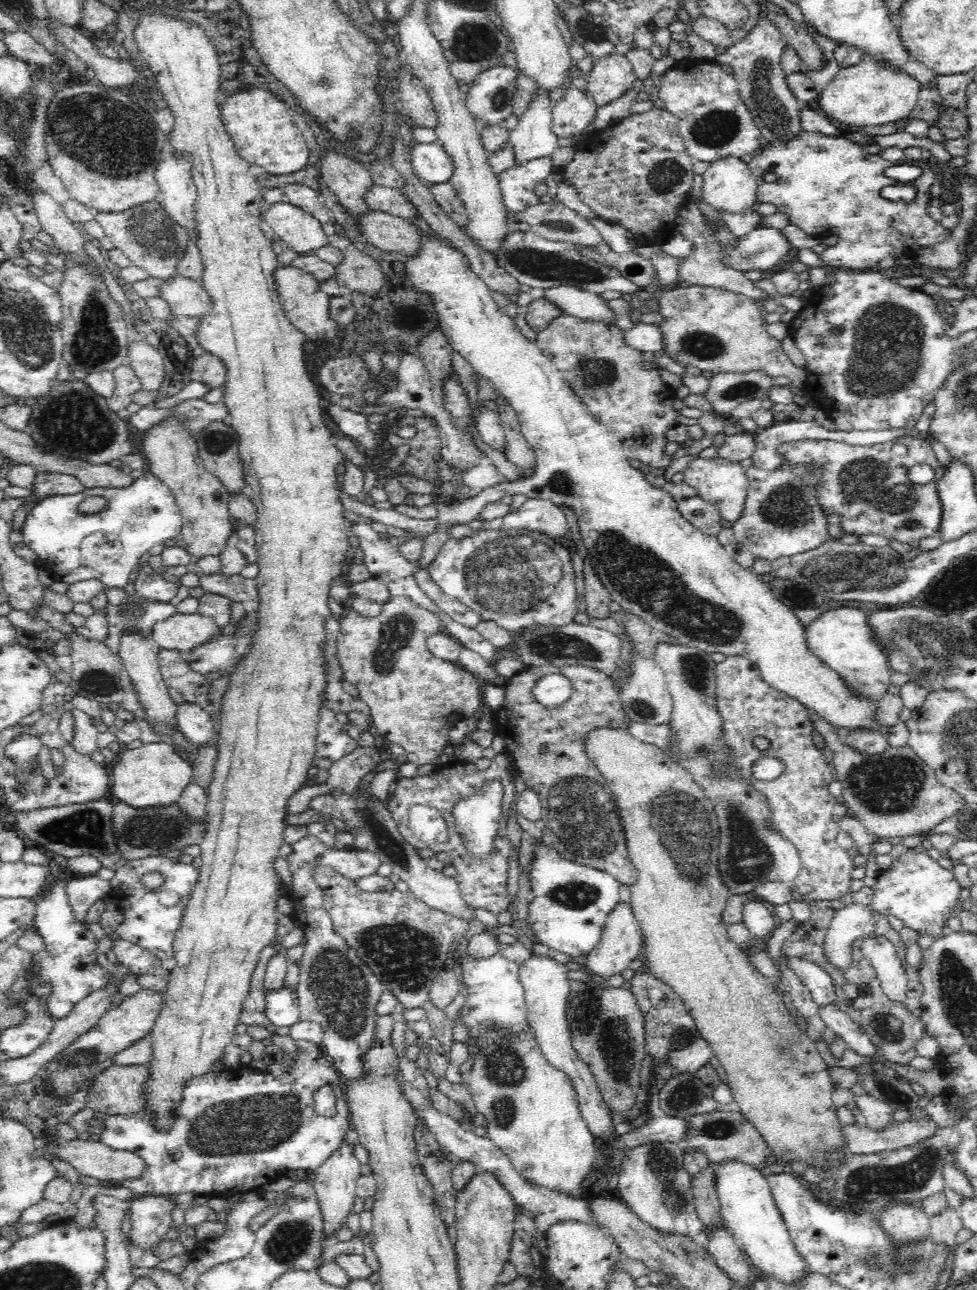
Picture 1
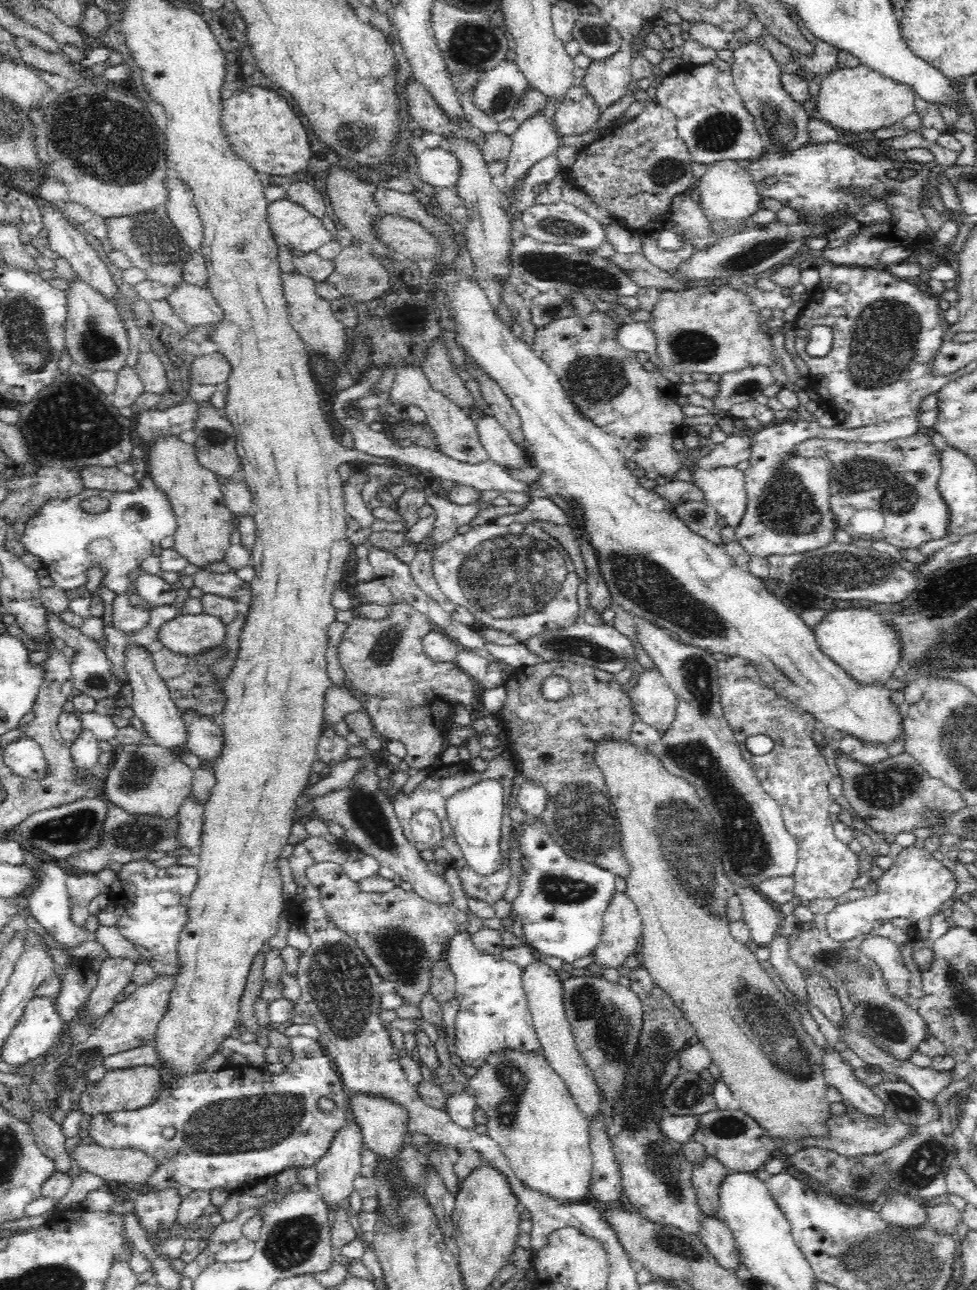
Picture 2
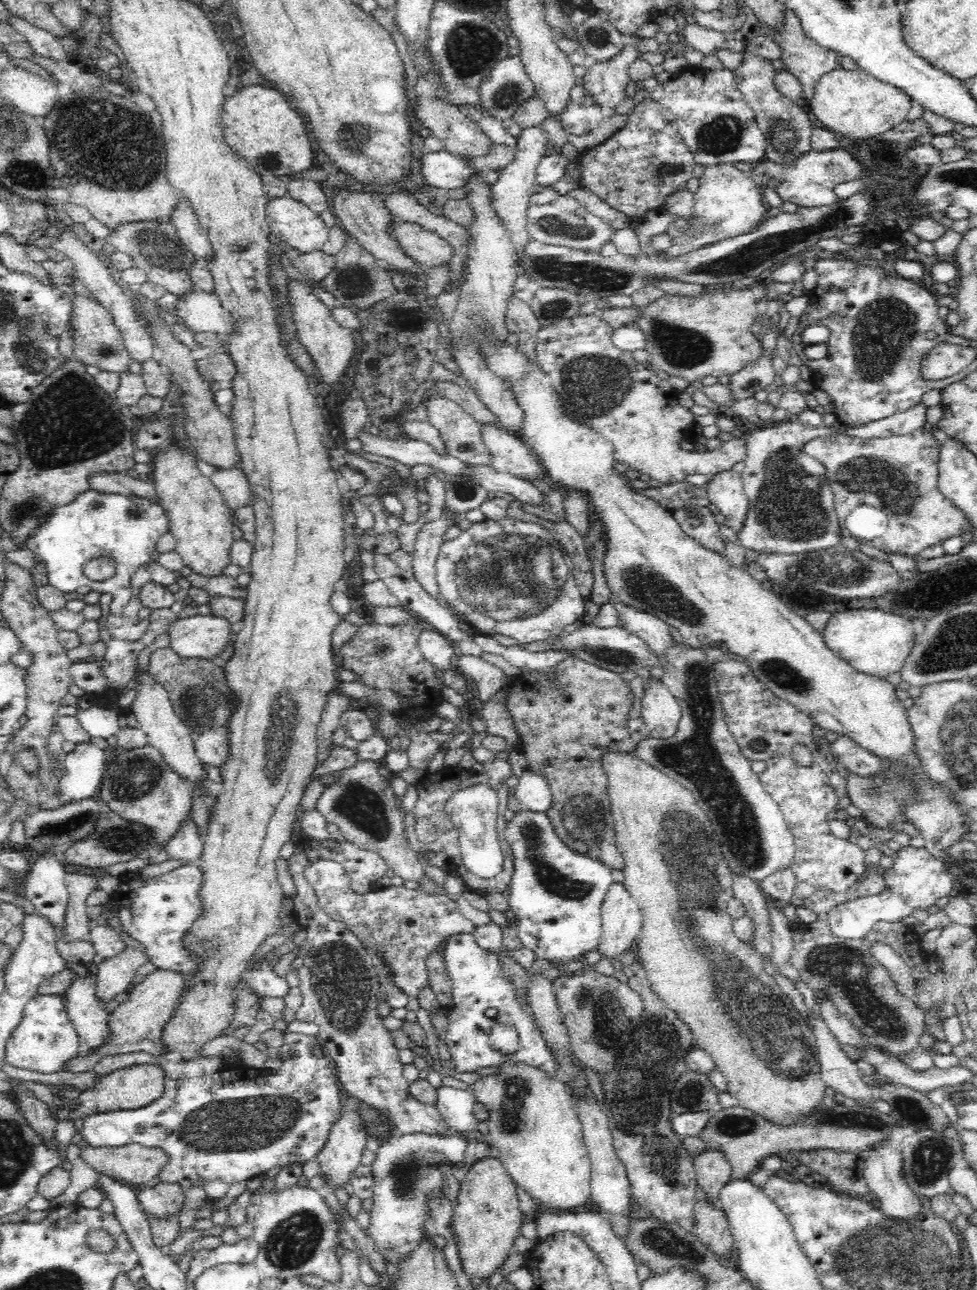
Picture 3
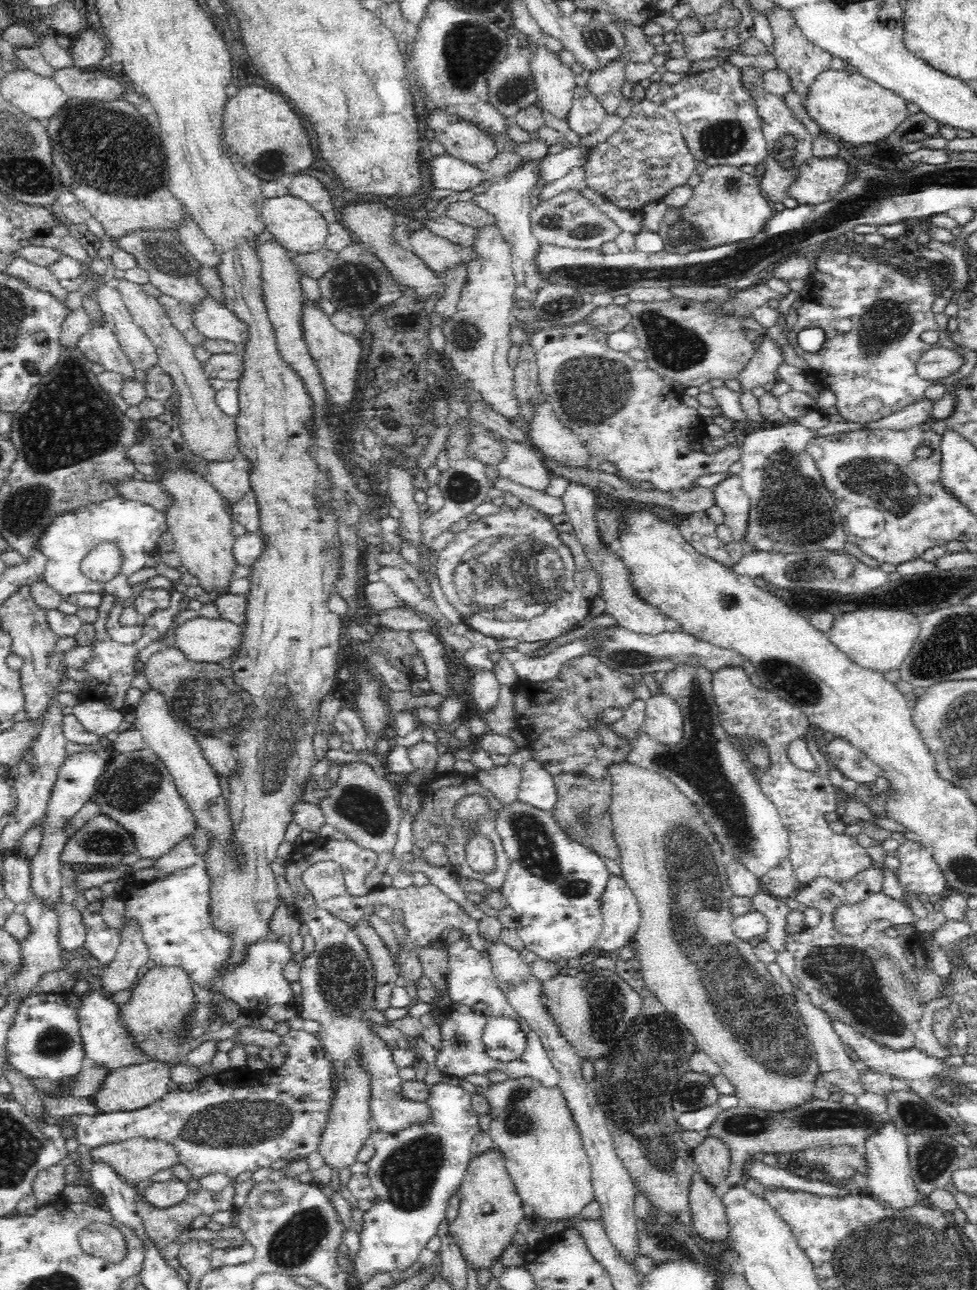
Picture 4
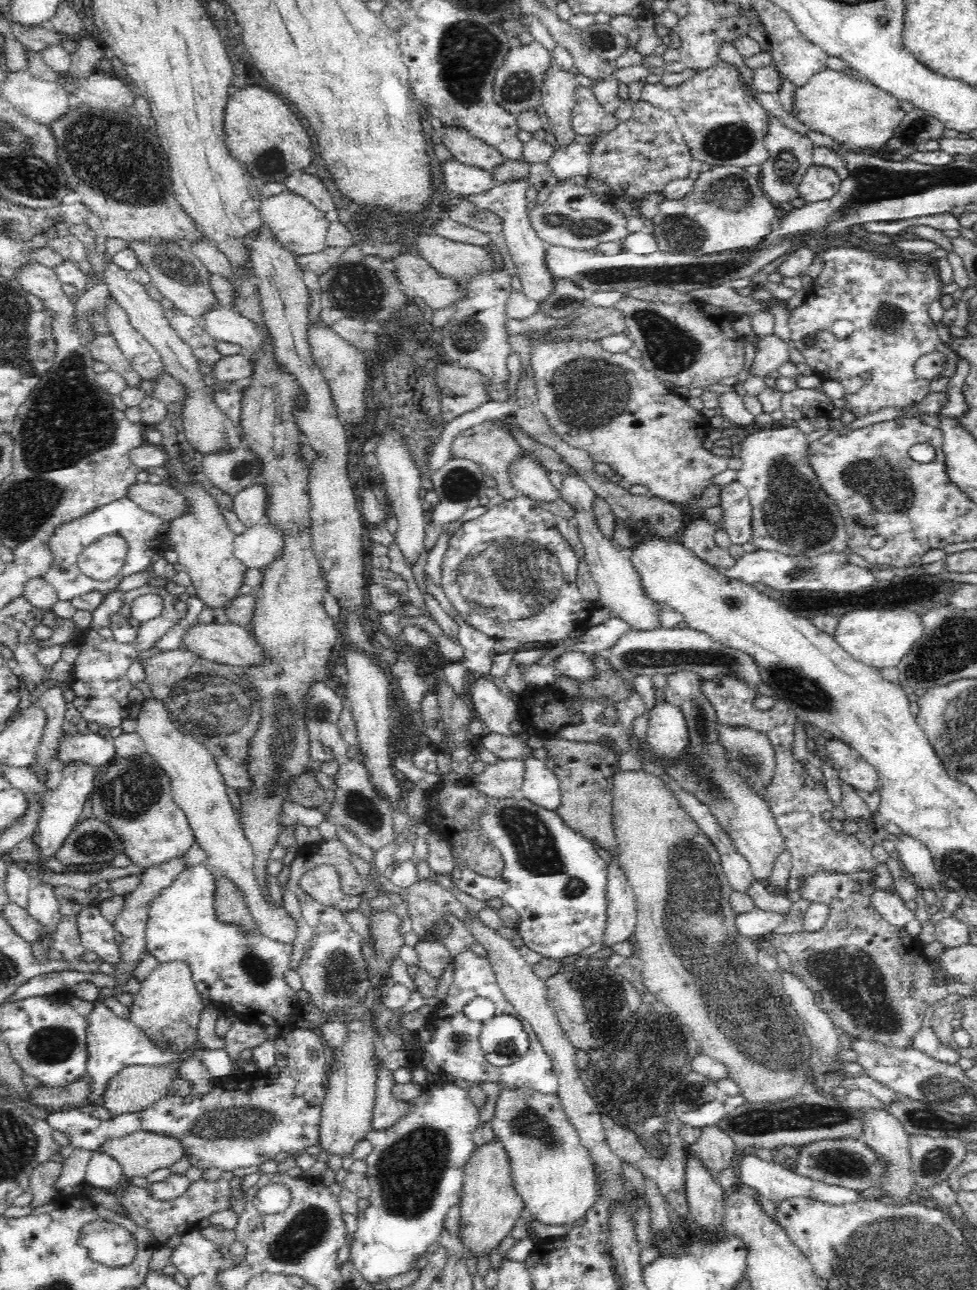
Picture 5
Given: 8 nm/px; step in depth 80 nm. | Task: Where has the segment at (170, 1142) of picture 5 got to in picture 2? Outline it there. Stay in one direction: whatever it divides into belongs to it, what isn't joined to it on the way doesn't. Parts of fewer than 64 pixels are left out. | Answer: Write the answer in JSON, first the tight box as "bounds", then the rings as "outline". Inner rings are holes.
{"bounds":[70,1143,159,1184],"outline":[[[80,1143],[70,1155],[78,1167],[88,1170],[104,1180],[132,1184],[145,1184],[159,1168],[158,1160],[136,1147],[102,1148],[97,1144]]]}

